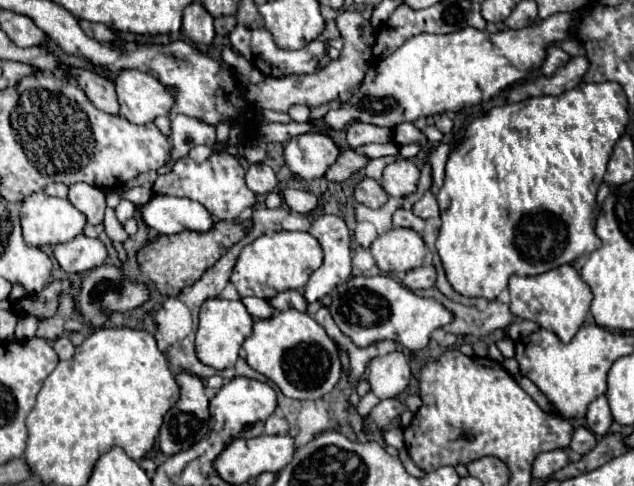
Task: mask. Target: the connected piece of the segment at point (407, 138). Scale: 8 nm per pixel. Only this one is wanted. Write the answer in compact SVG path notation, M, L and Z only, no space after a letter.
M402 122L400 126L394 128L394 142L400 144L400 146L404 146L404 144L426 146L428 138L426 138L426 134L414 122Z

